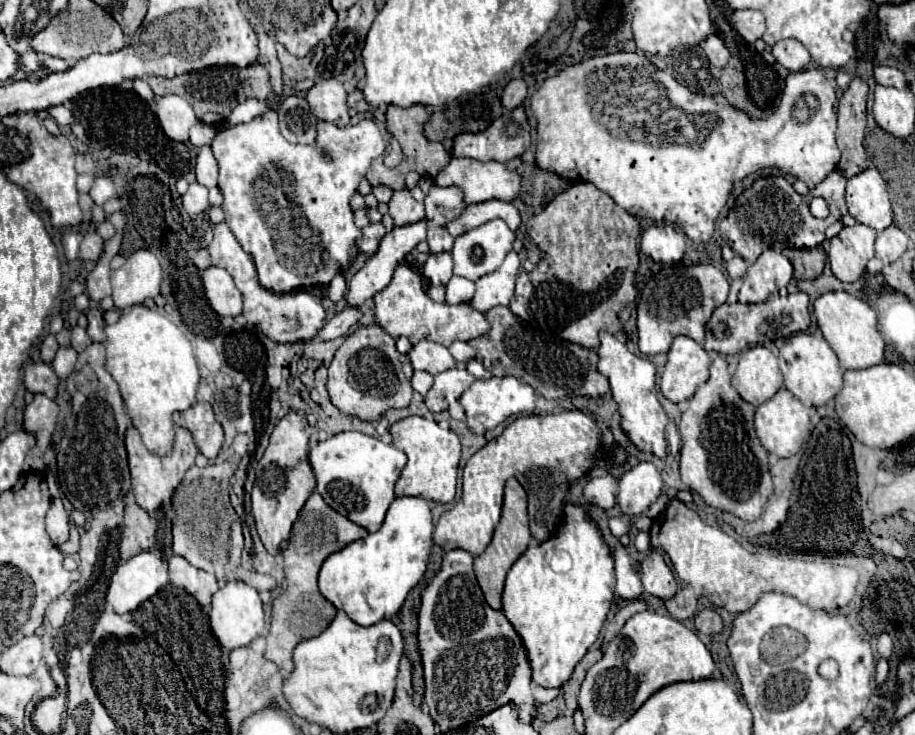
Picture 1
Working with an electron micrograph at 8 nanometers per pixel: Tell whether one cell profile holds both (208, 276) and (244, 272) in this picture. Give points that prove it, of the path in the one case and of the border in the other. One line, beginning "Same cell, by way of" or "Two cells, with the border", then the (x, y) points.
Two cells, with the border (212, 266), (225, 268), (231, 274), (231, 277), (234, 277), (235, 285), (242, 293), (243, 298), (242, 317)

